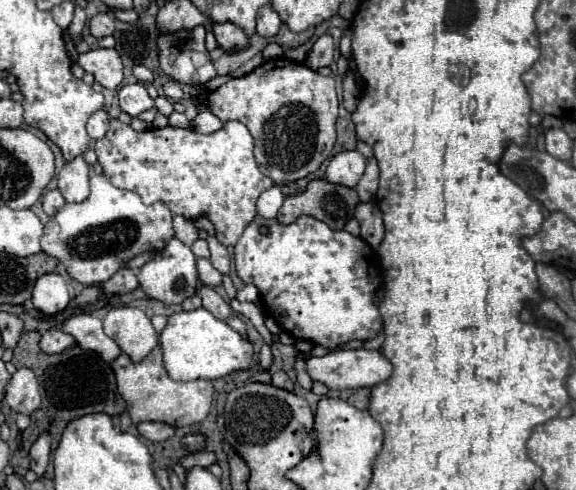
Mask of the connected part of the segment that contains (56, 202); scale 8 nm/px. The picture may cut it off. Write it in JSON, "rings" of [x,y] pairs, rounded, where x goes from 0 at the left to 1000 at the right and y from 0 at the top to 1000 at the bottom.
{"rings":[[[85,388],[85,392],[78,392],[78,400],[75,400],[75,429],[78,429],[78,437],[92,441],[109,416],[113,416],[113,408],[109,408],[109,400],[102,396],[102,388]]]}

